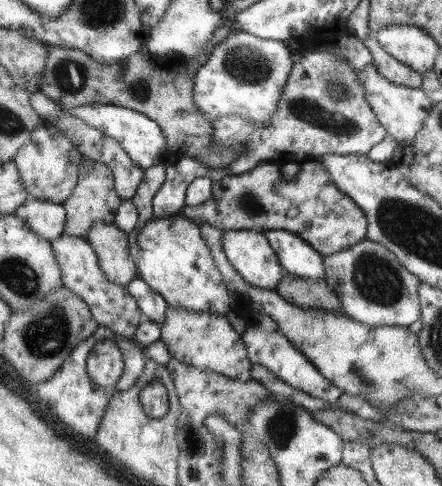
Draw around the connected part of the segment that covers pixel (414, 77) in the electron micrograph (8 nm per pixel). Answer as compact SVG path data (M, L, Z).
M375 36L365 37L362 43L371 53L379 74L383 75L389 82L407 88L420 88L422 86L422 75L387 54Z

